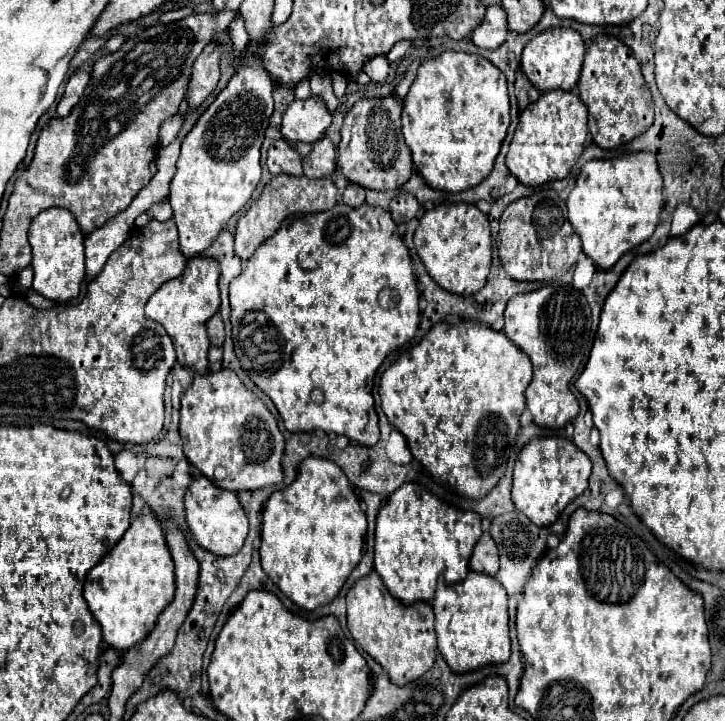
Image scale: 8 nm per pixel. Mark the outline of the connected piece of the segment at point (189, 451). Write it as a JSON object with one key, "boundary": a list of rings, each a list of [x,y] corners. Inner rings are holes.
{"boundary":[[[231,369],[221,371],[207,371],[193,379],[193,383],[187,387],[187,391],[181,397],[181,439],[183,439],[183,451],[185,457],[217,487],[227,491],[245,491],[245,489],[263,489],[271,487],[283,481],[281,471],[281,459],[285,441],[281,431],[277,429],[275,417],[269,413],[269,409],[263,405],[263,401],[249,391],[241,379]]]}

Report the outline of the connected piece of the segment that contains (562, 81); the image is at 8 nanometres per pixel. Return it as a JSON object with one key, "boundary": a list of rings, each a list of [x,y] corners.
{"boundary":[[[549,27],[535,35],[523,49],[521,55],[521,69],[529,77],[529,81],[541,89],[541,91],[551,91],[551,89],[573,89],[579,81],[581,65],[583,65],[583,55],[585,55],[585,43],[583,37],[571,29],[571,27]]]}

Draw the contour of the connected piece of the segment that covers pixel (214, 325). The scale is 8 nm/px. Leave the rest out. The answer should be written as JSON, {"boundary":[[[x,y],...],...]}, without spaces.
{"boundary":[[[215,313],[209,321],[207,321],[207,335],[209,335],[209,341],[213,345],[223,345],[225,341],[225,331],[223,331],[223,321],[221,321],[221,315]]]}

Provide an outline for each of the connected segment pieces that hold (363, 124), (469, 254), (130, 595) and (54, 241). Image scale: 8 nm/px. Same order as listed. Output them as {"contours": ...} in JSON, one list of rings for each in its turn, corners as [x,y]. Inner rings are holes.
{"contours":[[[[389,95],[361,99],[347,111],[341,127],[341,143],[337,147],[337,167],[349,183],[373,191],[393,191],[411,177],[413,159],[401,133],[401,105],[403,101],[399,97]]],[[[449,203],[425,211],[415,231],[415,247],[429,275],[443,289],[471,295],[485,285],[491,265],[491,229],[487,215],[475,205]]],[[[149,511],[131,521],[125,537],[87,573],[83,585],[83,597],[91,615],[101,625],[103,641],[117,651],[131,649],[151,633],[173,593],[173,559],[165,541],[165,529]]],[[[51,207],[45,209],[35,217],[29,231],[29,243],[33,247],[33,289],[41,293],[47,299],[53,301],[69,301],[79,295],[83,277],[85,277],[85,247],[83,247],[85,235],[81,233],[79,225],[75,225],[73,213],[67,213],[67,209]]]]}

